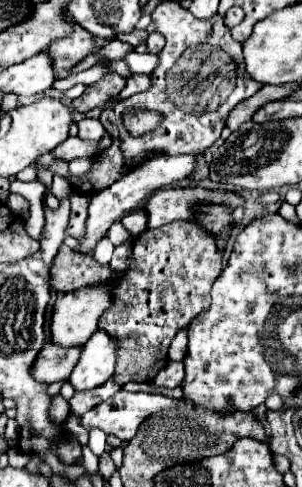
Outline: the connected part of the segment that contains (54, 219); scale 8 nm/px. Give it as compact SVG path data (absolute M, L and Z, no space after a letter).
M60 199L58 209L48 209L44 207L44 235L40 241L40 251L44 255L56 255L58 247L64 241L66 235L66 221L68 221L68 199Z

